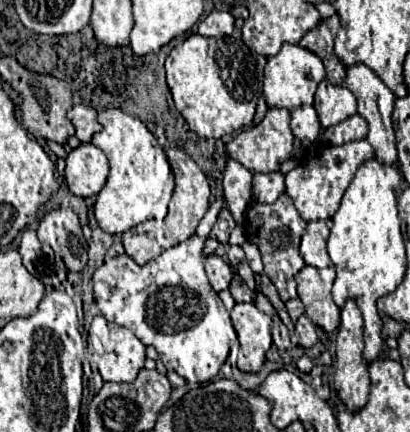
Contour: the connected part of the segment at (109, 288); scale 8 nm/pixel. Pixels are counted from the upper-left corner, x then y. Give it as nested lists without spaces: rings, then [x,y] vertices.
[[[223,198],[215,200],[191,238],[165,250],[149,264],[139,266],[131,256],[121,254],[107,258],[93,274],[95,302],[101,314],[109,322],[133,330],[143,344],[153,346],[159,352],[167,370],[177,372],[190,383],[213,380],[229,356],[231,318],[203,270],[203,244],[223,206]]]

